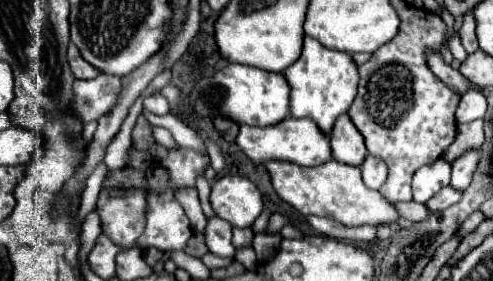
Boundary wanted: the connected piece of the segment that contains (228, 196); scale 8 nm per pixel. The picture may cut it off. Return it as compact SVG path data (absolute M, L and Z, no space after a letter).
M226 175L212 185L210 205L232 227L250 227L264 207L258 187L238 175Z

